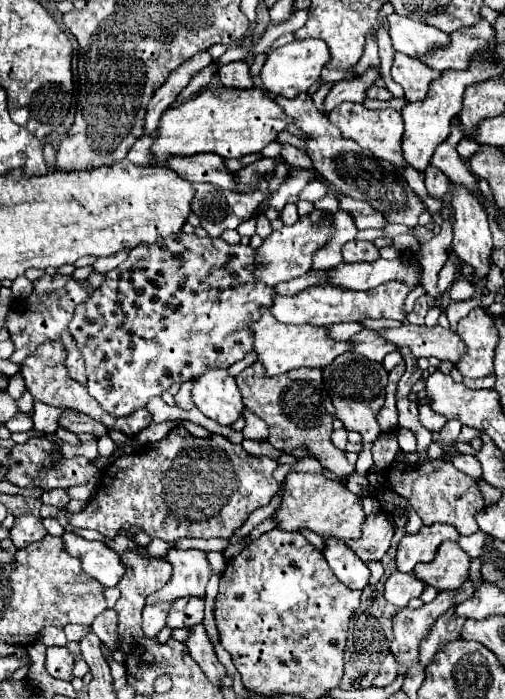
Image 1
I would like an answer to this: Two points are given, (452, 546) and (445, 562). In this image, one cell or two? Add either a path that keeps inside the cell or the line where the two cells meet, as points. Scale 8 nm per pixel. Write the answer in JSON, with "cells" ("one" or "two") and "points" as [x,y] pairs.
{"cells":"one","points":[[450,554]]}

